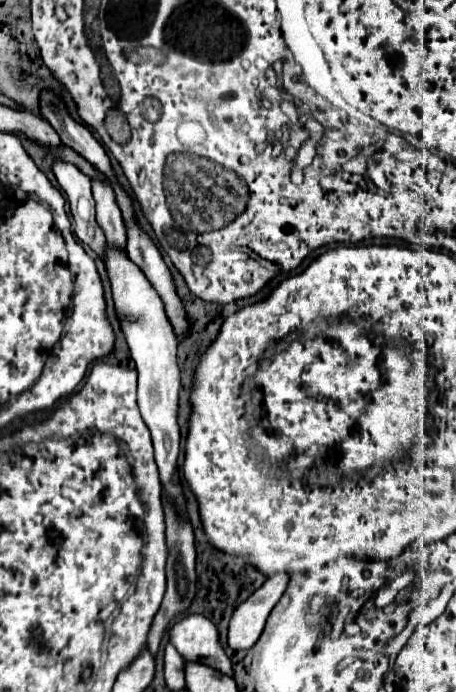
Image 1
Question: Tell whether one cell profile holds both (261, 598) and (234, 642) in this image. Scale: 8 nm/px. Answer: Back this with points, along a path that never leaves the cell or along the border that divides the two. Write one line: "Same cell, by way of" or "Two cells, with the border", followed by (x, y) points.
Same cell, by way of (239, 617)

